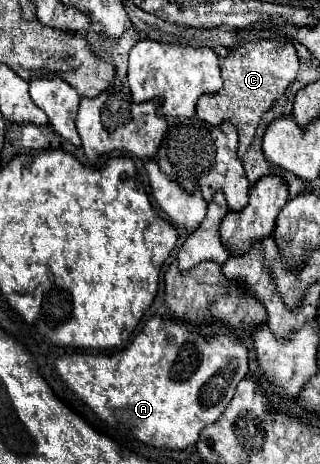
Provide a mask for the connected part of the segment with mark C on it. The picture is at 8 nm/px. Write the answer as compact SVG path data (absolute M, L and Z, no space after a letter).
M286 37L262 39L256 43L238 45L230 57L222 59L222 79L224 87L218 95L204 95L198 101L196 115L210 123L212 127L220 127L222 123L232 123L238 131L238 157L244 157L254 141L256 127L262 115L286 93L292 81L298 75L298 55L292 41Z

